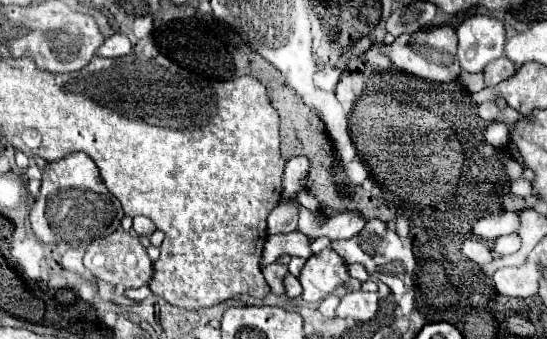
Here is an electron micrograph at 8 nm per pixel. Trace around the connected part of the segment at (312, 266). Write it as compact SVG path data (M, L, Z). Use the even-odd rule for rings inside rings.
M322 250L306 260L298 280L302 284L302 300L320 302L350 278L344 260L334 250Z

